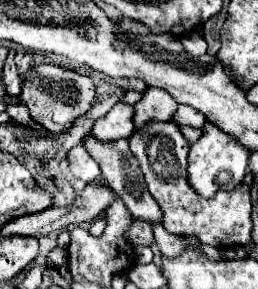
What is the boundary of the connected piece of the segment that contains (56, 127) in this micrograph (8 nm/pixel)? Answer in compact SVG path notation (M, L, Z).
M38 64L26 72L26 78L22 80L20 98L26 102L30 116L36 122L40 122L52 134L62 134L68 132L72 124L90 110L90 106L94 104L92 100L96 98L96 88L90 76L54 64Z

